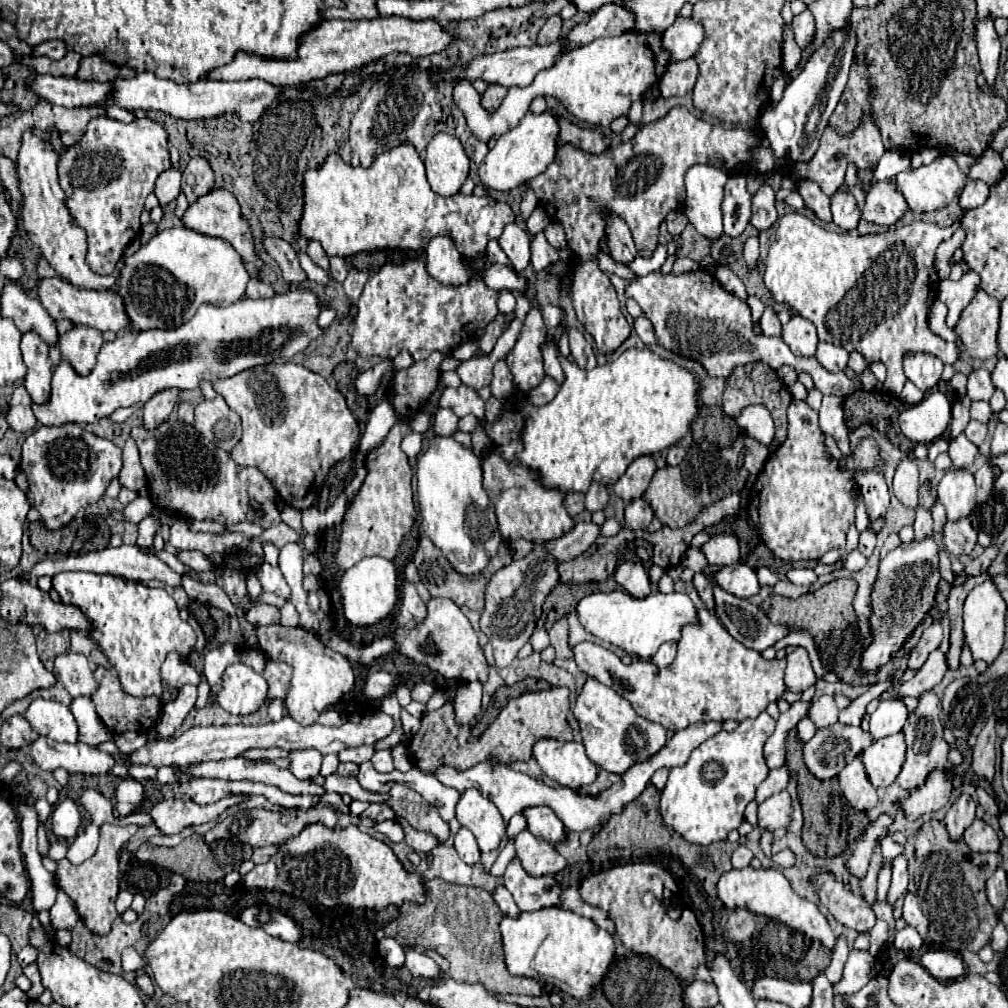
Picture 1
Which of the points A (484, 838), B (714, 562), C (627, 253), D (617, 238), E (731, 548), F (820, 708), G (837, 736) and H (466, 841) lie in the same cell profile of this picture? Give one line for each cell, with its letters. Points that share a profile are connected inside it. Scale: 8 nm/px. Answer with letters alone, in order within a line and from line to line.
A
B E
C D
F
G
H

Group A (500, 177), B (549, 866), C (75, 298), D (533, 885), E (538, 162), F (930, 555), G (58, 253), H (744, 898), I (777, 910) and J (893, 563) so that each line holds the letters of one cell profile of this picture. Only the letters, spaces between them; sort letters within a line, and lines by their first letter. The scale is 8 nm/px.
A E
B
C
D
F J
G
H I

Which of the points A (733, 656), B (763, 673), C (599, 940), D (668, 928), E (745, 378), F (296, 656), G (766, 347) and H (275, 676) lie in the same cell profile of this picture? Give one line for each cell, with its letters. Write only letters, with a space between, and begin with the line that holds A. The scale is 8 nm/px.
A B
C
D
E
F
G
H

